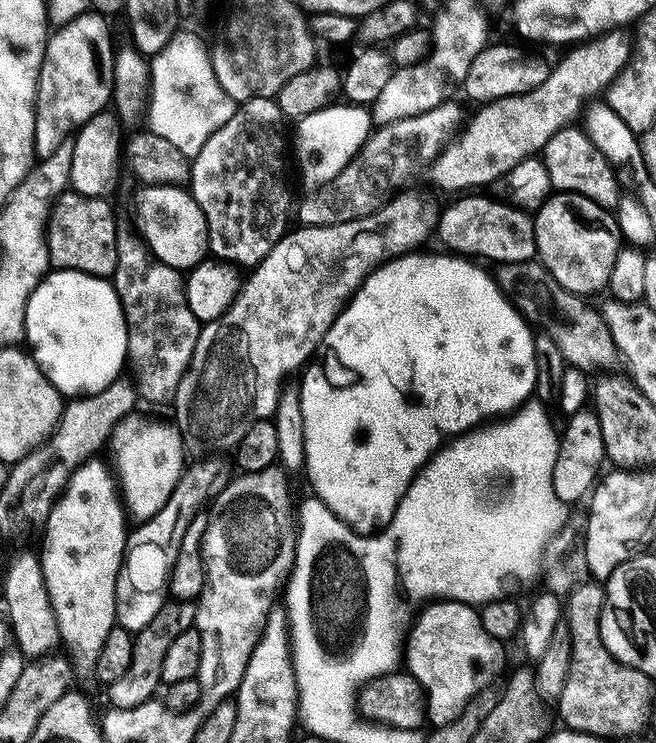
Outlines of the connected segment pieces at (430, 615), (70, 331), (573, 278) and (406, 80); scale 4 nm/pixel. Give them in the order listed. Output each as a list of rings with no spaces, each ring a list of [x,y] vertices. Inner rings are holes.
[[[442,600],[429,603],[421,612],[424,613],[415,617],[406,640],[406,668],[423,686],[424,695],[428,698],[427,723],[452,724],[479,692],[486,691],[495,682],[496,675],[504,668],[505,645],[486,632],[479,611],[471,604],[463,604],[457,600]]]
[[[65,268],[49,271],[28,299],[24,334],[30,355],[65,397],[99,397],[125,371],[128,331],[124,311],[115,287],[99,276]]]
[[[573,192],[553,193],[533,217],[539,263],[560,286],[577,296],[604,292],[622,247],[620,223],[609,209]]]
[[[480,10],[448,11],[435,13],[436,25],[432,28],[433,52],[417,64],[408,64],[405,68],[397,67],[390,82],[386,82],[382,94],[378,94],[378,98],[370,105],[373,125],[389,124],[426,114],[426,110],[434,110],[434,106],[443,104],[453,95],[455,88],[457,91],[463,85],[466,74],[470,71],[470,62],[474,62],[474,58],[478,58],[481,50],[490,43],[488,20],[484,17],[487,15]]]

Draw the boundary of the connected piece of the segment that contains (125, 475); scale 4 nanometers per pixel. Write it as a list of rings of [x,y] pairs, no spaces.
[[[129,414],[121,417],[112,429],[111,448],[112,460],[116,463],[118,492],[127,515],[131,519],[133,516],[133,521],[143,522],[158,514],[158,510],[166,506],[186,467],[186,440],[181,429],[172,422],[163,424],[148,416]]]

